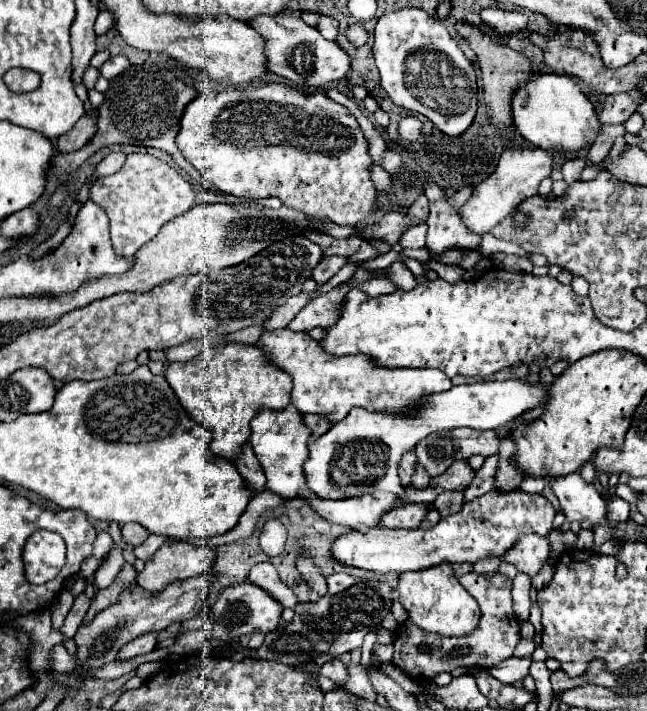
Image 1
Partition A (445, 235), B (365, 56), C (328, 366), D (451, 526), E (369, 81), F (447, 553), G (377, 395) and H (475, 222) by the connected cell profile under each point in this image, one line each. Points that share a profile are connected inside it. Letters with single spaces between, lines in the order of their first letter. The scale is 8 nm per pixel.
A
B E
C G
D F
H

